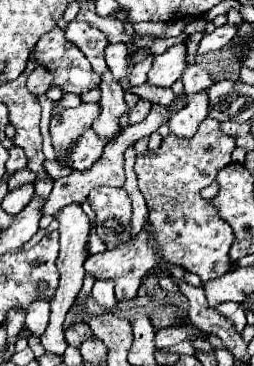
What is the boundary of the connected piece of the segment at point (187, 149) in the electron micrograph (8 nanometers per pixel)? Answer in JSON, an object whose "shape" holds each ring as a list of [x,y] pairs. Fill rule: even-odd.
{"shape":[[[206,117],[190,139],[176,139],[168,135],[162,139],[158,151],[146,151],[136,157],[138,187],[146,199],[148,217],[144,229],[118,247],[108,247],[104,253],[90,255],[86,271],[94,273],[96,279],[112,279],[116,285],[116,299],[133,299],[142,284],[142,277],[154,269],[158,261],[178,265],[202,281],[222,277],[230,271],[230,245],[234,233],[226,221],[220,219],[218,207],[212,201],[200,197],[200,191],[210,185],[218,171],[230,163],[230,155],[236,143],[220,129],[220,121]]]}

